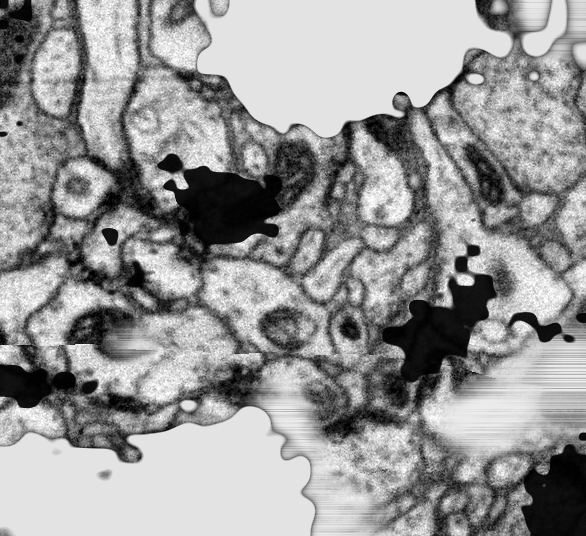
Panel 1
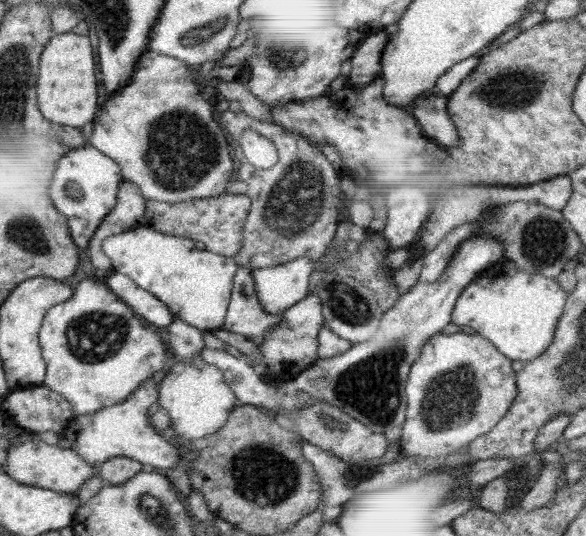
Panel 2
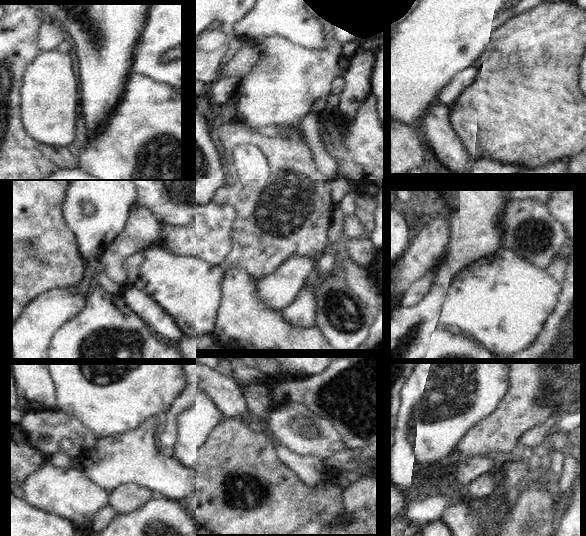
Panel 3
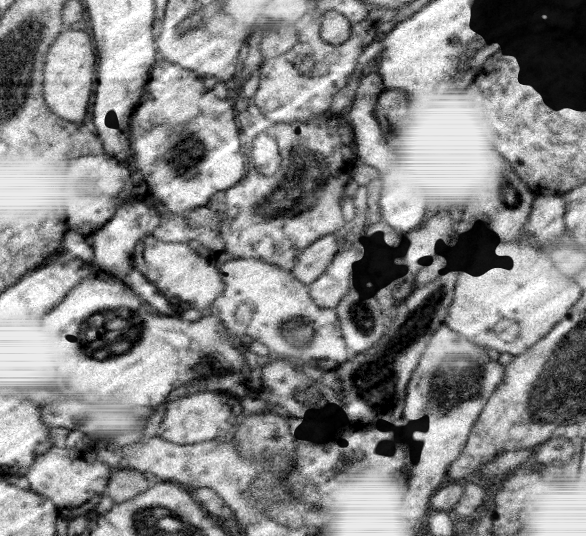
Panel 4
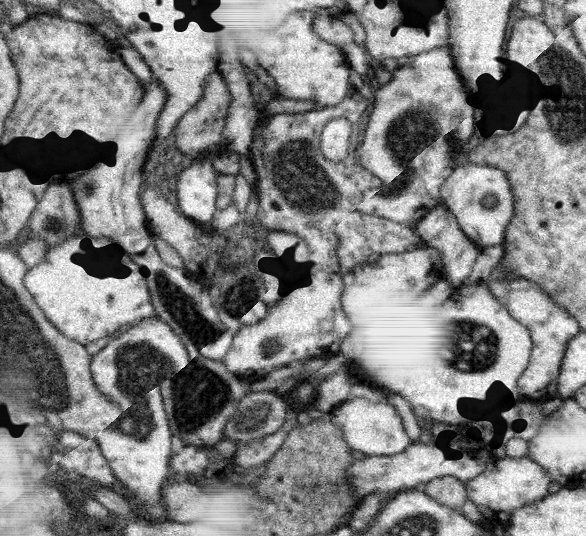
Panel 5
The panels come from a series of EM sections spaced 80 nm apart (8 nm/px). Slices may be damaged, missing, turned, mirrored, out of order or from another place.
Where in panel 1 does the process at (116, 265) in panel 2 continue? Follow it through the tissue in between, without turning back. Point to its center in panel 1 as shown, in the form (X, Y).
(165, 269)

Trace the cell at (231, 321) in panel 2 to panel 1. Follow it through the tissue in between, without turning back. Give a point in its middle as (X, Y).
(261, 304)

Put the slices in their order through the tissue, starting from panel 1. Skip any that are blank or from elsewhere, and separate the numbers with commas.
1, 4, 5, 3, 2

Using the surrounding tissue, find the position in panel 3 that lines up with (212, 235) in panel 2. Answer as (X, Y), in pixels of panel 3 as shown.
(201, 241)

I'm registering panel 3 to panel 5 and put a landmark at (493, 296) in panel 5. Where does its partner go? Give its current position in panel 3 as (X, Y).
(87, 302)

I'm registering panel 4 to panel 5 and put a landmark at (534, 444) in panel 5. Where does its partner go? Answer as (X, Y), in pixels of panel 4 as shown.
(36, 432)

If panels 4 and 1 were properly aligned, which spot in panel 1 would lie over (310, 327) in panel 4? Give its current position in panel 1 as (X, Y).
(296, 326)

